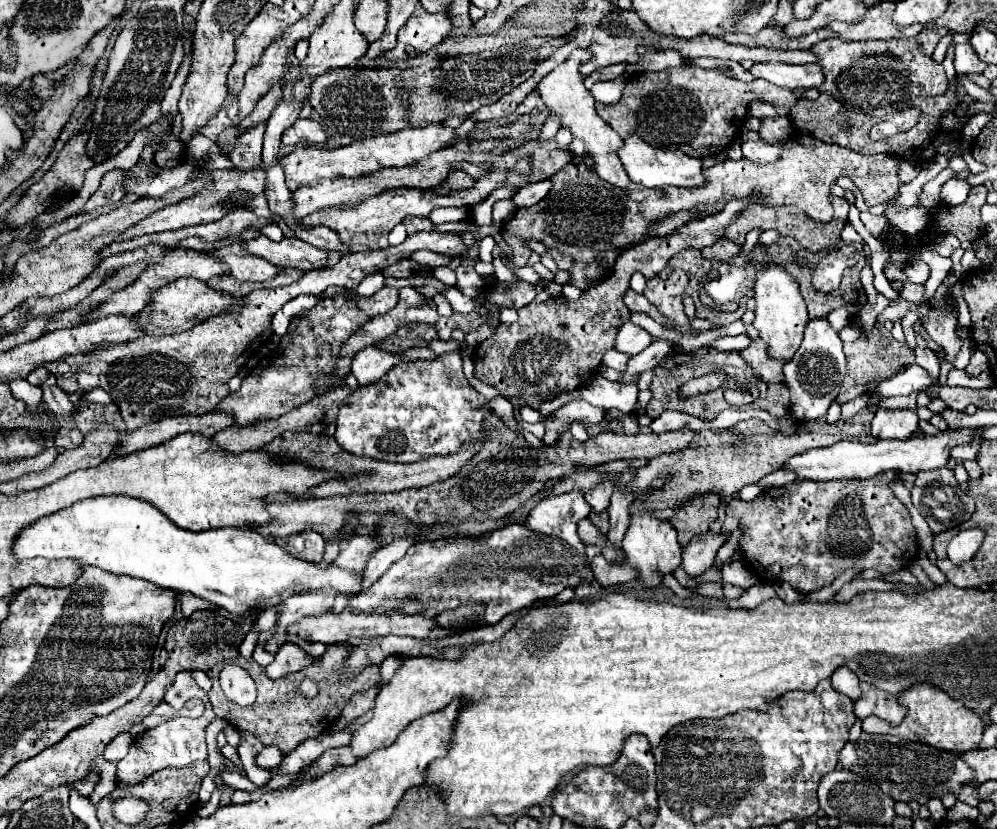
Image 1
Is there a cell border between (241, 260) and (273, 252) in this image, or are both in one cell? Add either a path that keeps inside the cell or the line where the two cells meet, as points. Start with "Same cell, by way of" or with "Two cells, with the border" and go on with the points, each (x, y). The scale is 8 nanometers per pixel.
Two cells, with the border (238, 242), (248, 252), (251, 252), (251, 255), (262, 257), (280, 268)

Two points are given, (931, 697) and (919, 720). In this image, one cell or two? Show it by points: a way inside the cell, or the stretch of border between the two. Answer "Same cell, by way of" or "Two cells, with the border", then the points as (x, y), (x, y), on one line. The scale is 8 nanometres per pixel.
Same cell, by way of (927, 709)

